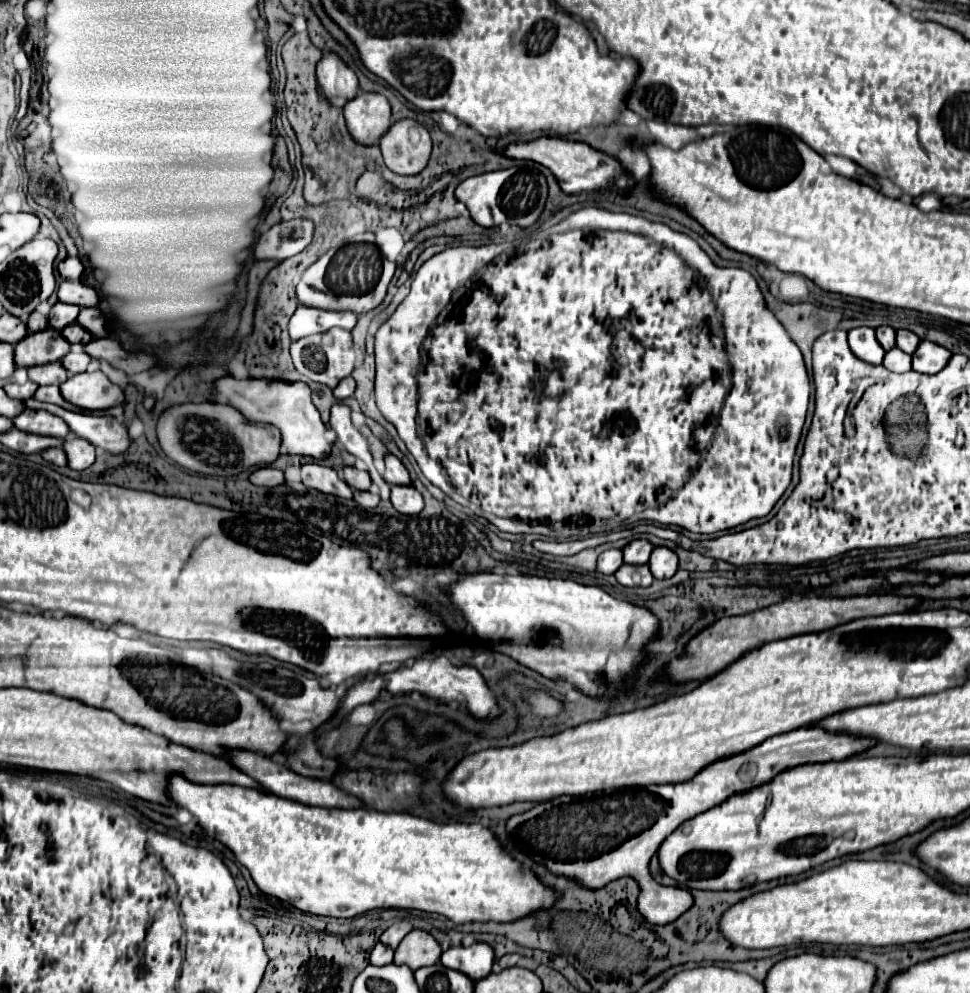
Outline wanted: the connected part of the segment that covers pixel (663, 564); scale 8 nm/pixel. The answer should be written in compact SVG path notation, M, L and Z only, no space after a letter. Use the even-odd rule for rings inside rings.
M656 547L650 555L648 567L654 579L670 579L678 571L678 557L668 547Z

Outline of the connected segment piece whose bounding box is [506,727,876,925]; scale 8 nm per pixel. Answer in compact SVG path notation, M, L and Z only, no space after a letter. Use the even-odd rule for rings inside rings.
M804 727L796 729L778 737L772 737L764 741L762 745L748 749L736 757L728 757L722 761L716 761L708 767L704 767L694 779L676 783L676 785L648 785L648 787L632 787L632 789L620 789L620 791L610 791L610 793L592 793L584 797L556 797L552 801L546 801L522 815L516 815L508 819L506 827L512 829L514 839L518 841L520 847L526 847L526 853L536 861L544 863L552 873L566 875L576 879L588 889L600 889L608 881L618 879L618 877L632 877L640 885L640 895L638 895L638 911L640 915L652 923L652 925L668 925L676 921L684 911L688 911L694 903L692 893L688 889L680 887L664 887L654 881L650 875L650 859L662 845L662 841L676 831L684 821L724 803L728 797L750 791L754 787L760 787L762 783L772 781L778 773L804 765L804 763L828 763L828 761L844 761L850 759L858 753L864 753L876 745L876 739L864 739L860 735L848 735L848 733L832 733L822 727Z

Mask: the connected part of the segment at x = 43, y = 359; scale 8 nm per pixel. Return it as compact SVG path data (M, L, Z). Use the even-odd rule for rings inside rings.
M52 329L28 333L14 347L14 363L18 367L32 367L60 361L70 351L70 343Z

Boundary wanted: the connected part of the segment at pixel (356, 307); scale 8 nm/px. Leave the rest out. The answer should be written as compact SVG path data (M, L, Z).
M354 243L334 249L320 257L314 265L306 269L302 275L296 295L302 305L326 309L326 311L354 311L354 313L368 313L376 309L384 297L388 283L394 275L396 265L392 261L384 263L384 257L376 243Z

